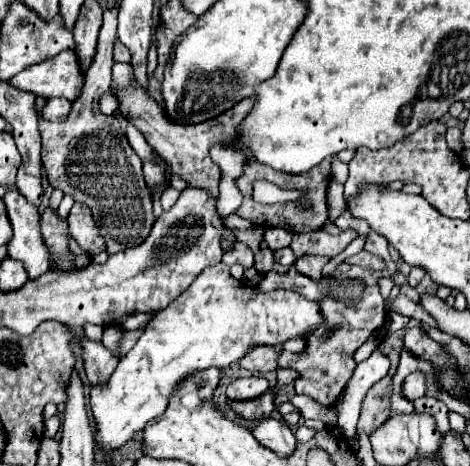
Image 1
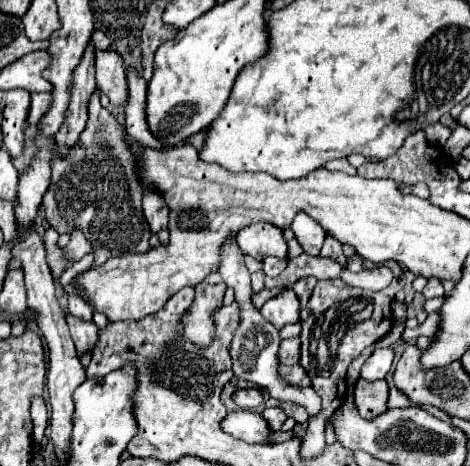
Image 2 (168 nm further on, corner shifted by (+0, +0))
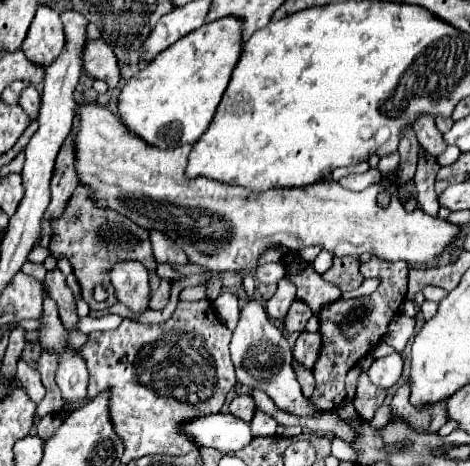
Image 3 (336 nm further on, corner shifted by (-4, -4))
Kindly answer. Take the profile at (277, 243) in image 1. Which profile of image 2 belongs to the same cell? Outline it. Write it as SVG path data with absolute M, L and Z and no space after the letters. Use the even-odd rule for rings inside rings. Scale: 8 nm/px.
M290 228L283 230L283 237L288 245L288 258L297 257L303 252L302 247Z

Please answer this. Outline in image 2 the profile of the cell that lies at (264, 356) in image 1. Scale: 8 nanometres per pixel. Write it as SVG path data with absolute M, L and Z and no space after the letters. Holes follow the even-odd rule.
M298 337L280 343L280 349L278 349L280 365L296 365L298 357L300 357L300 339Z

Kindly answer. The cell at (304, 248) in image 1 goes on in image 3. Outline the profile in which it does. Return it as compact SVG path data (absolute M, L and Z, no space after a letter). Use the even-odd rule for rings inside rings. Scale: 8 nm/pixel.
M312 267L304 269L302 273L298 273L296 277L290 277L290 279L298 289L298 299L302 303L306 303L314 315L318 315L322 307L326 307L342 297L340 289L336 285L324 281L320 275L316 275L316 271Z

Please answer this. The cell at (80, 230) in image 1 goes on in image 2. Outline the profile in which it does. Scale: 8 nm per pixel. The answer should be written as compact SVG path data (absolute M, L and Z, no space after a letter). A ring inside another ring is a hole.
M76 227L76 229L72 231L70 243L68 243L64 249L66 249L66 255L70 255L74 261L78 261L78 259L82 259L86 253L92 251L92 245L90 245L90 241L84 237L84 233Z

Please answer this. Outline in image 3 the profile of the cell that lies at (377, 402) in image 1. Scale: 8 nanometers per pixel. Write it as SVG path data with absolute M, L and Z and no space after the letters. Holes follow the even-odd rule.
M366 373L360 375L358 379L358 389L356 389L356 397L354 397L354 407L358 411L360 417L364 417L366 421L370 421L376 413L376 409L384 403L386 397L386 389L380 389L378 385L374 385Z

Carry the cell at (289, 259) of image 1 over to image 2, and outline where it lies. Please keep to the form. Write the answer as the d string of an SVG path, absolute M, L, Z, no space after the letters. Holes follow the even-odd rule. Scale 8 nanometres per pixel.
M266 257L264 259L264 273L270 277L276 277L278 273L282 273L288 265L288 259L280 259L280 257Z

